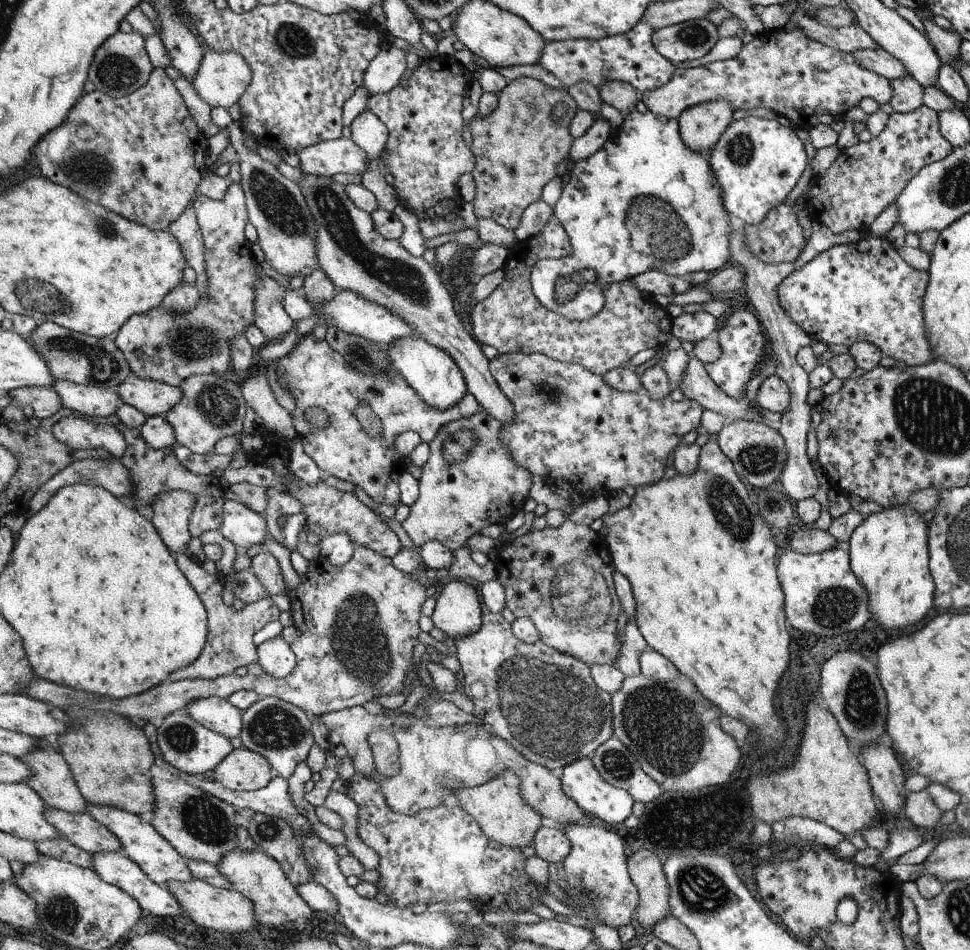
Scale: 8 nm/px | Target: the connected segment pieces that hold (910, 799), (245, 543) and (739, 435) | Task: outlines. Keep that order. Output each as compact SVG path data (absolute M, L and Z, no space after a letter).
M928 791L912 792L906 795L903 816L918 827L934 828L943 816L944 811L938 808Z
M224 500L222 524L218 532L228 538L238 550L250 549L255 544L263 544L269 536L264 516L257 514L236 500Z
M742 419L729 422L718 434L718 447L724 456L734 464L734 471L740 479L746 480L751 487L766 488L780 480L786 464L786 444L778 430L764 424L763 420Z

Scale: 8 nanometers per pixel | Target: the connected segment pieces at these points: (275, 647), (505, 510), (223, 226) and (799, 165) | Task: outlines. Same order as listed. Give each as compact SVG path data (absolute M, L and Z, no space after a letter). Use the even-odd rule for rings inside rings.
M281 636L270 638L260 644L258 663L264 673L274 678L286 678L295 671L296 654Z
M481 409L474 416L470 416L470 418L462 418L461 420L440 426L436 437L429 443L430 458L422 466L418 500L410 507L408 518L401 522L404 532L408 534L416 549L420 550L430 540L438 540L448 550L456 551L465 547L468 538L474 536L474 534L479 534L482 528L492 526L493 524L505 526L510 518L514 517L523 508L524 500L529 497L533 476L530 474L530 470L518 466L512 460L510 450L500 440L500 432L502 432L502 424L494 416L490 416L488 412ZM458 430L474 432L476 446L470 450L466 460L450 464L444 458L442 450L444 450L444 442L448 440L448 436L452 436Z
M234 182L228 186L226 194L220 200L211 197L198 196L193 201L192 208L198 214L198 222L206 245L206 282L201 285L204 294L201 294L194 310L186 314L172 314L162 305L131 317L123 325L119 333L114 336L117 348L122 350L131 365L132 373L143 380L154 380L172 387L184 384L190 376L204 376L204 374L222 374L228 370L232 362L232 350L230 340L244 334L248 326L255 325L256 316L256 284L258 284L258 272L256 272L256 260L252 253L252 242L245 238L245 228L250 222L246 212L247 200L244 200L244 189L240 183Z
M754 116L734 120L726 132L720 136L720 140L716 142L716 146L710 150L707 157L722 190L724 210L728 212L728 215L740 218L748 225L760 224L772 208L784 203L808 166L805 145L796 135L795 128L783 126L776 120Z

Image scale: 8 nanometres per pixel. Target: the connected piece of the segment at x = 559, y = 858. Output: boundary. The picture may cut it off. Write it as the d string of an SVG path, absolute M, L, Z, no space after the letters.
M541 826L534 834L533 848L546 863L558 865L570 854L572 846L562 829Z

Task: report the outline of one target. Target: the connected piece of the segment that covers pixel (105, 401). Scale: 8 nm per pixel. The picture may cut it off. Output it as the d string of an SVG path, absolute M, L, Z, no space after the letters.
M60 380L52 382L52 386L48 387L54 388L54 392L60 396L60 402L62 402L64 408L68 408L68 410L73 410L84 416L106 418L115 414L118 406L123 403L117 392L110 392L104 386L96 386L96 384L75 384L71 381Z

